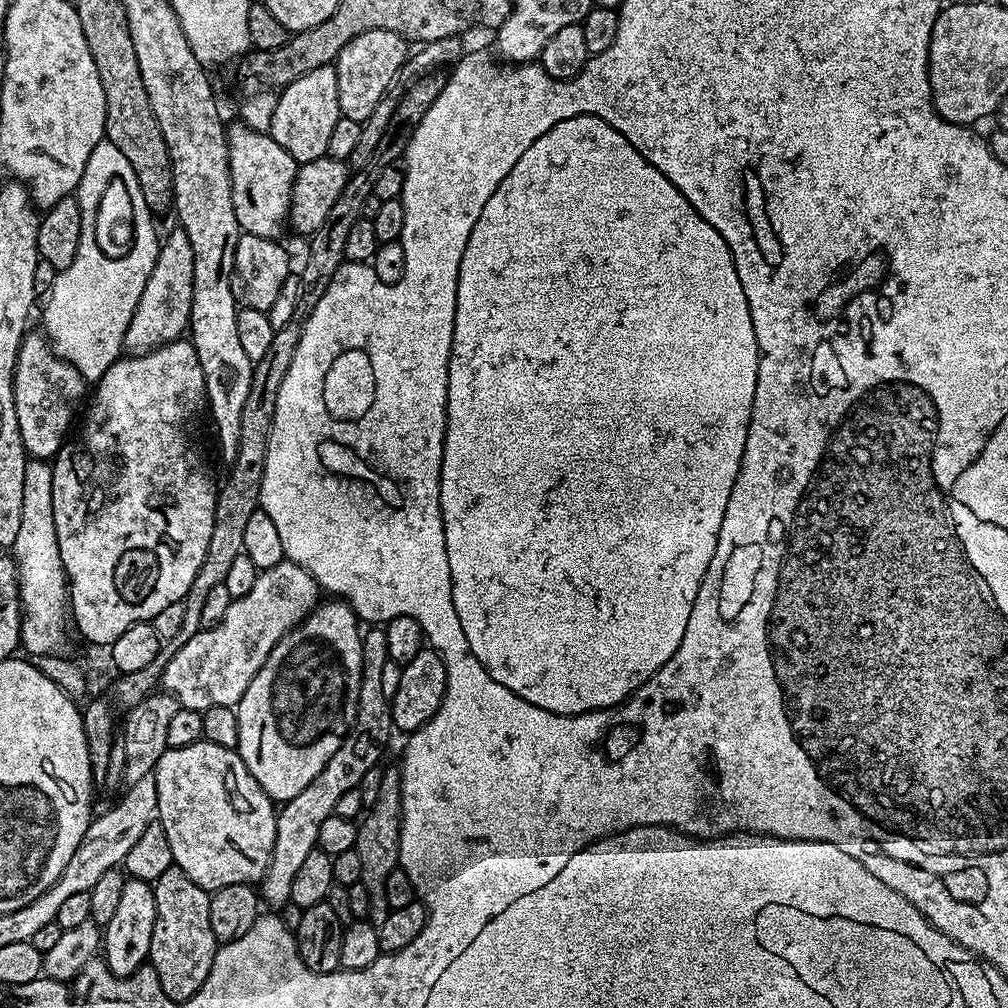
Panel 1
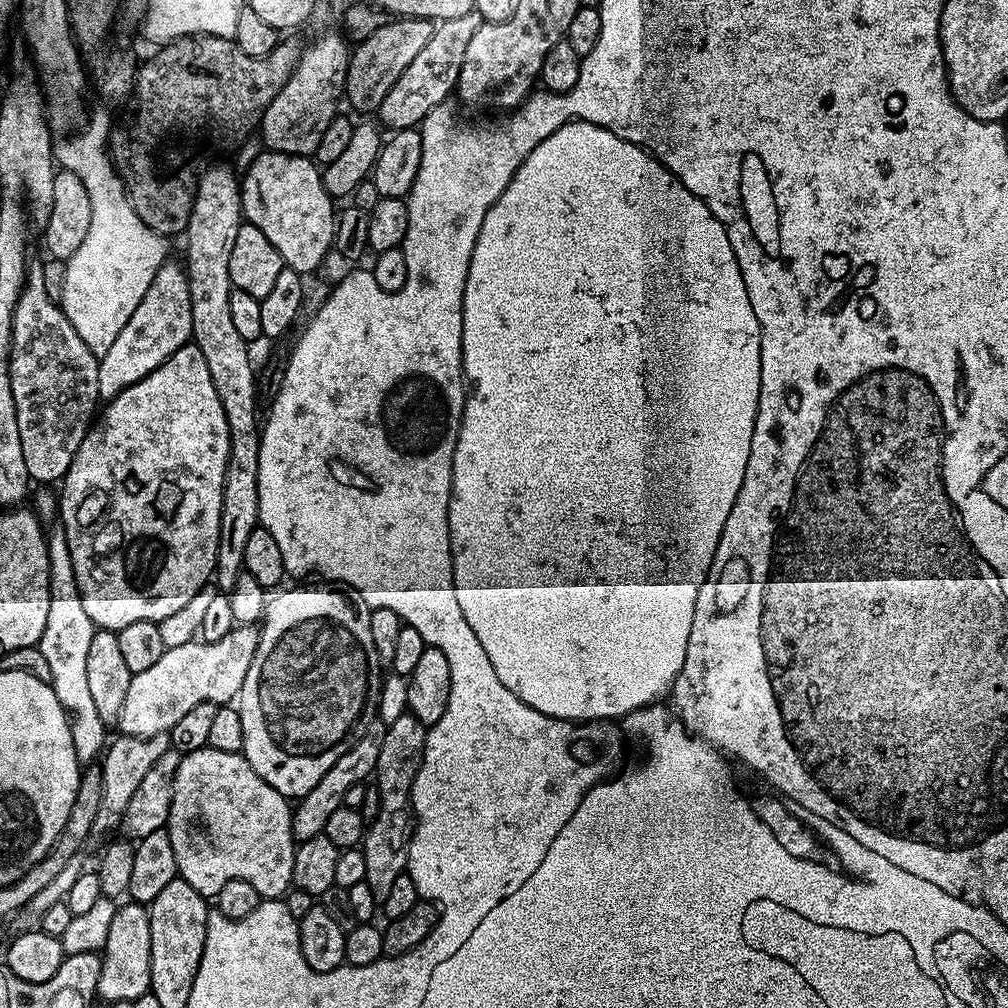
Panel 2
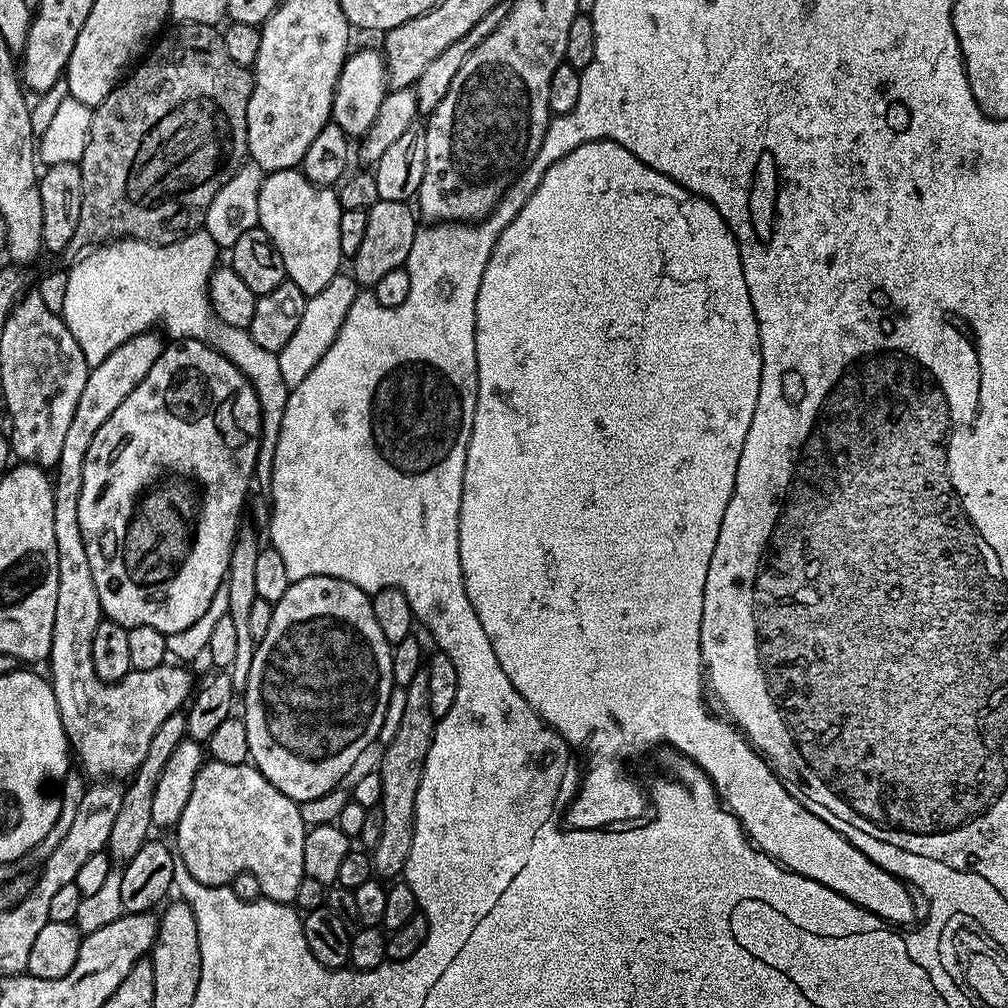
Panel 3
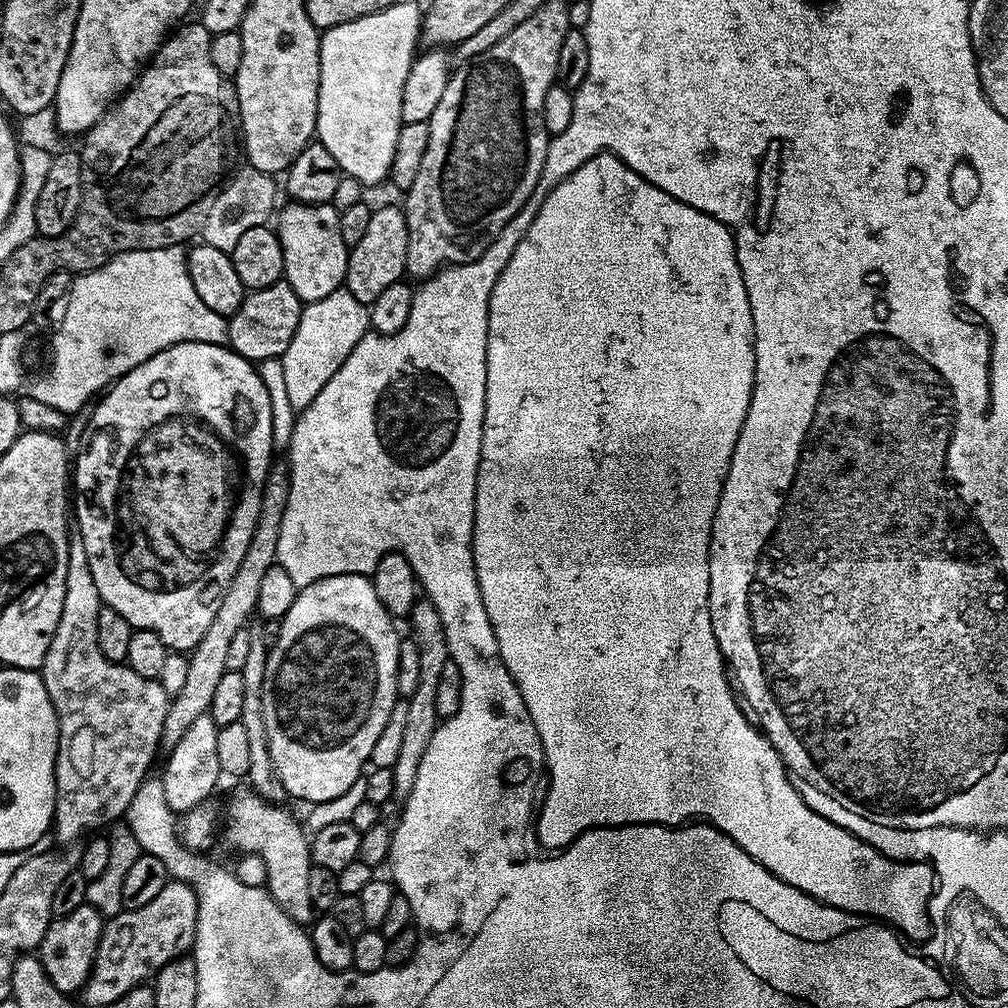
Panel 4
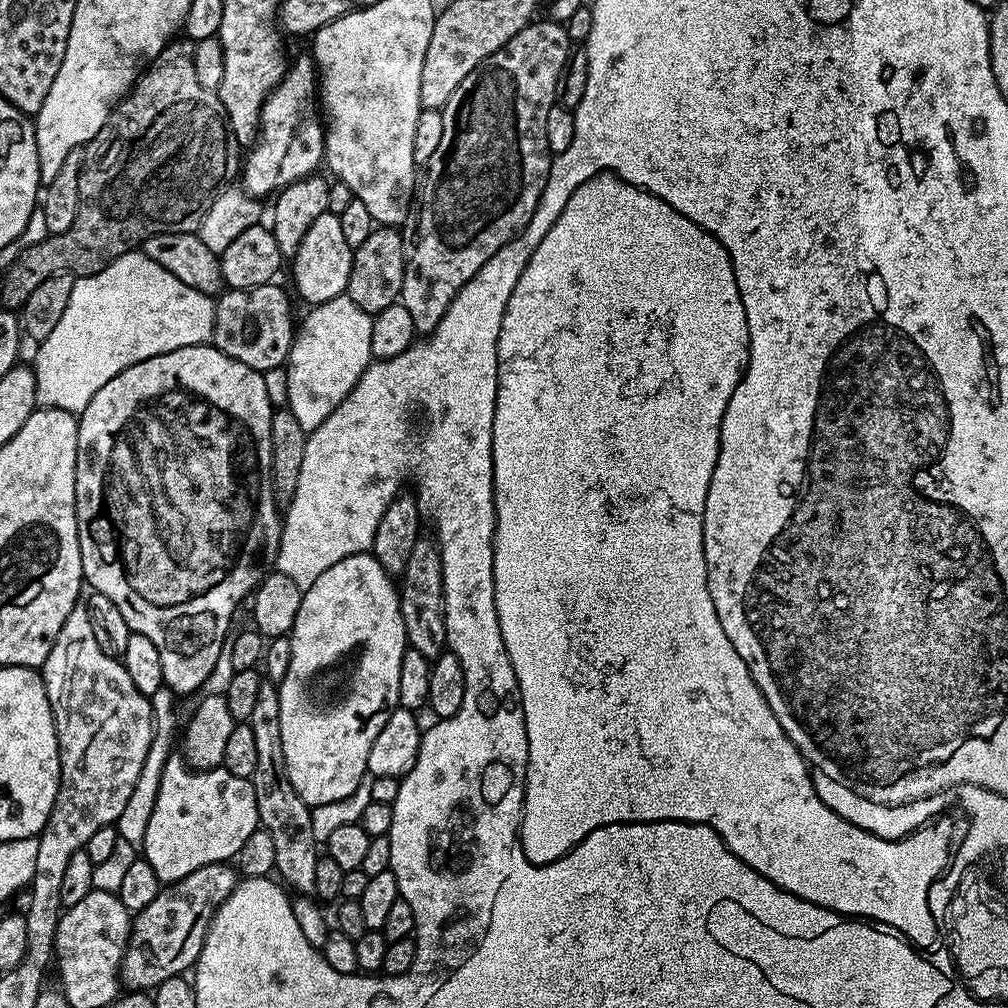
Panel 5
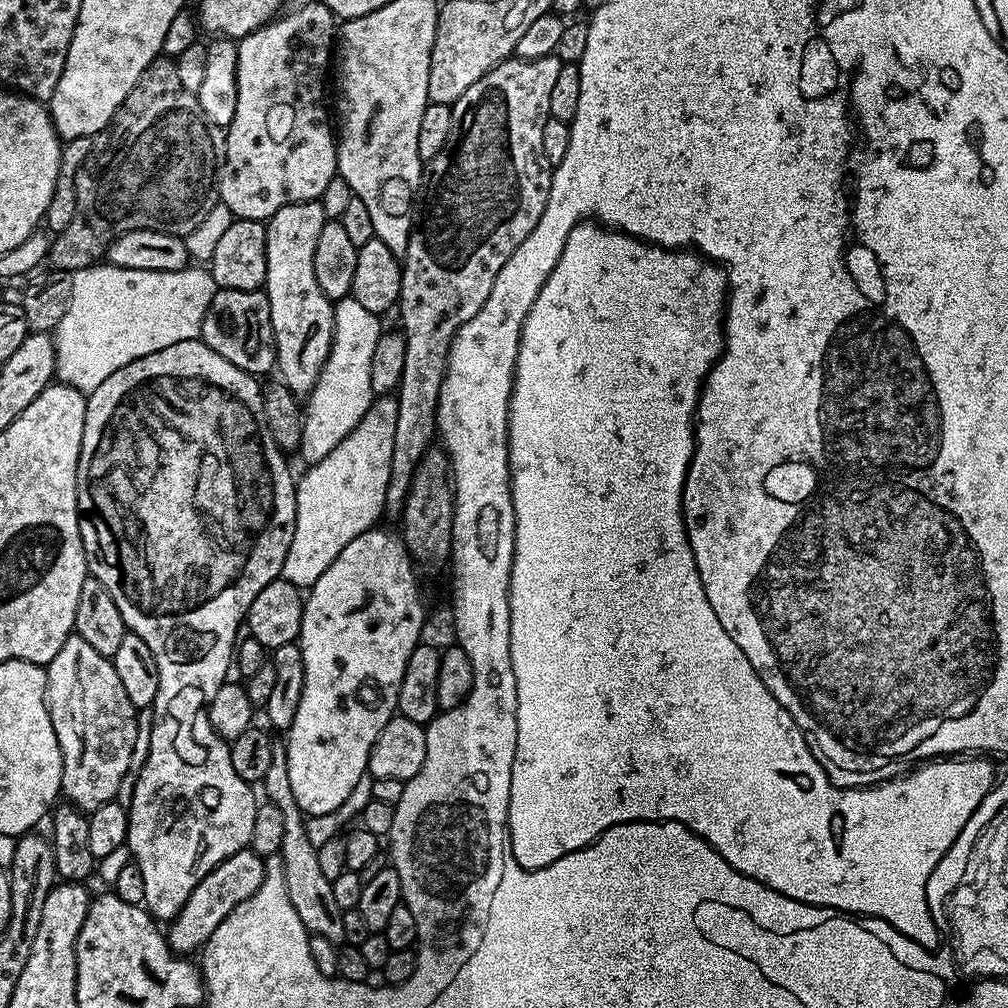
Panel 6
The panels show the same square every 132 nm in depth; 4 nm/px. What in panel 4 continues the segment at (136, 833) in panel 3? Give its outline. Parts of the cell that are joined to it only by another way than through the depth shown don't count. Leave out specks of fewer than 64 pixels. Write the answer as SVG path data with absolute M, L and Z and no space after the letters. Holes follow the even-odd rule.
M273 462L268 467L266 482L262 486L262 506L258 510L258 522L254 526L254 538L246 550L246 558L234 570L234 578L230 578L230 586L226 586L226 594L222 594L218 611L214 614L214 622L202 634L202 642L194 646L188 656L188 669L186 670L186 682L182 690L169 699L166 710L166 722L162 722L162 734L160 735L160 748L170 750L178 746L182 734L186 734L193 722L198 718L208 715L208 707L214 698L214 689L218 687L218 681L222 674L228 671L226 666L226 654L230 650L230 641L234 634L242 630L249 623L247 620L254 616L258 606L258 590L262 583L262 577L266 570L270 570L276 563L278 554L278 534L282 534L282 514L286 514L286 502L290 498L290 474L288 465L284 462Z

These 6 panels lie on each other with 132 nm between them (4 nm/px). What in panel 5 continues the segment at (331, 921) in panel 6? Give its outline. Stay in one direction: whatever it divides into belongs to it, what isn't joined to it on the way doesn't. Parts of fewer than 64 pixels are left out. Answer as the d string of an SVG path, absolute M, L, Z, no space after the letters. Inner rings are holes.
M265 682L262 690L258 690L257 702L247 721L250 730L254 730L258 749L258 762L251 778L252 789L258 806L259 827L266 829L270 838L274 838L275 875L293 893L312 894L314 866L318 859L316 824L312 821L313 809L302 802L294 786L290 786L290 778L286 774L286 758L282 755L282 722L278 718L279 693L280 689L275 683Z

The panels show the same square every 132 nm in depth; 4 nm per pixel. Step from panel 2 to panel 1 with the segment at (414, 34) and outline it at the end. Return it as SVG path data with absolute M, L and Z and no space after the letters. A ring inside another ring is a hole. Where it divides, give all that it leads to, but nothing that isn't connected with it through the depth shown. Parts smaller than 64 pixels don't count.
M366 30L366 34L358 34L358 38L351 40L334 61L340 115L354 118L354 122L359 124L368 120L370 114L374 114L374 105L382 98L382 94L386 94L386 86L390 86L409 55L409 41L390 30Z

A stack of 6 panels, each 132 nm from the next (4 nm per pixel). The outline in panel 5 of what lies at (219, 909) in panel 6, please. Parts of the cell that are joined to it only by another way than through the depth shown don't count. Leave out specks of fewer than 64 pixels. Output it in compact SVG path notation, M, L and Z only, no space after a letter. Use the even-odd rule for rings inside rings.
M231 863L207 864L194 874L186 874L178 882L161 887L160 893L142 911L135 913L132 932L128 935L128 948L120 963L120 979L128 990L155 990L162 982L175 976L184 976L195 965L202 954L202 946L206 942L208 928L216 910L226 902L226 898L234 891L238 883L238 872Z

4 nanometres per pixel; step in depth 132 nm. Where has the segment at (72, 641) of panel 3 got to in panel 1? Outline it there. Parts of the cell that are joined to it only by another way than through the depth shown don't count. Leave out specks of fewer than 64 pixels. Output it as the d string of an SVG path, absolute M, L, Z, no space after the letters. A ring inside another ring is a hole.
M173 226L168 233L163 233L160 249L154 262L154 270L150 270L150 278L146 278L146 286L142 286L142 298L138 298L138 306L134 310L134 318L130 318L130 326L124 335L124 348L129 353L139 354L157 344L166 344L169 340L179 340L189 331L188 319L192 313L192 287L194 286L194 246L190 246L190 237L186 230ZM285 559L278 566L263 569L257 575L250 594L242 594L242 598L233 600L223 616L213 628L204 628L186 642L178 654L170 659L162 677L163 691L174 697L182 708L193 708L196 712L204 712L210 706L226 706L231 708L239 702L246 686L258 674L262 662L278 646L278 642L288 631L299 626L311 614L322 600L322 589L316 579L302 566L293 560Z

